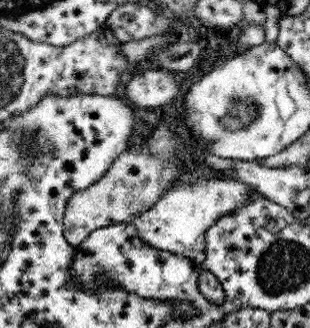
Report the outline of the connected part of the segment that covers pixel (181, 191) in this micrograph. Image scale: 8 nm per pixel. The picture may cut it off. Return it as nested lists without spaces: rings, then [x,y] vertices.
[[[198,180],[194,186],[174,186],[170,188],[158,202],[154,208],[150,208],[148,212],[144,212],[140,218],[136,218],[134,226],[138,226],[138,234],[140,238],[150,244],[156,250],[166,250],[172,252],[176,256],[184,256],[190,258],[192,264],[198,270],[198,290],[214,304],[220,304],[224,300],[224,288],[220,284],[220,280],[216,278],[216,274],[206,266],[206,258],[208,258],[208,250],[206,250],[206,232],[224,216],[234,214],[236,210],[240,210],[242,206],[248,204],[252,194],[260,194],[256,192],[252,186],[242,184],[242,182],[234,182],[234,180]]]

